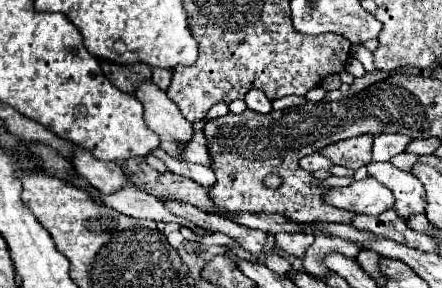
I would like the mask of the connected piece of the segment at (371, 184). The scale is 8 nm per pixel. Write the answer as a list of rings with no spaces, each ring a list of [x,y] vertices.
[[[368,176],[364,180],[352,182],[346,188],[330,188],[326,194],[326,202],[346,210],[354,210],[356,214],[380,214],[382,210],[394,206],[394,196],[376,178]]]

